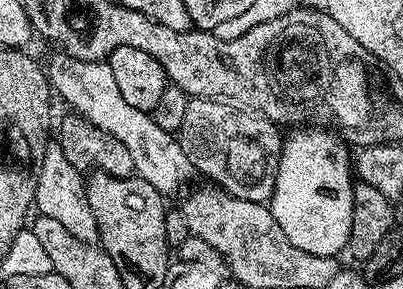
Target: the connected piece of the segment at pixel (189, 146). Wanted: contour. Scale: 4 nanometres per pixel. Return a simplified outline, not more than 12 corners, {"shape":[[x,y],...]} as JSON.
{"shape":[[194,97],[179,134],[198,174],[241,200],[275,191],[283,133]]}

